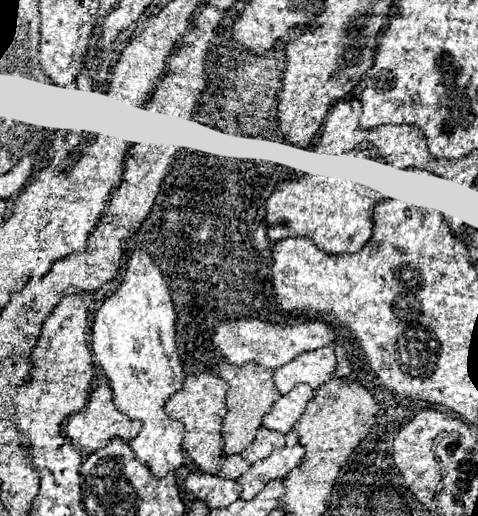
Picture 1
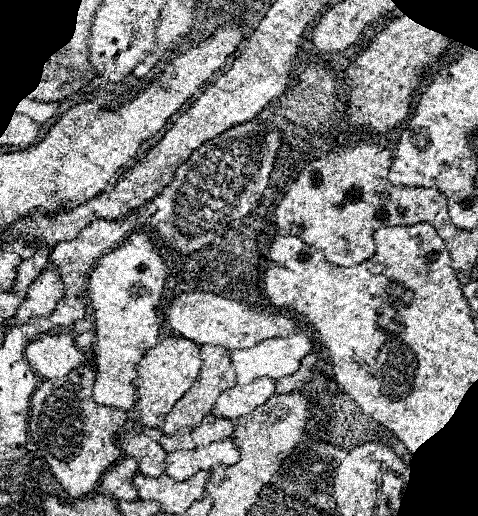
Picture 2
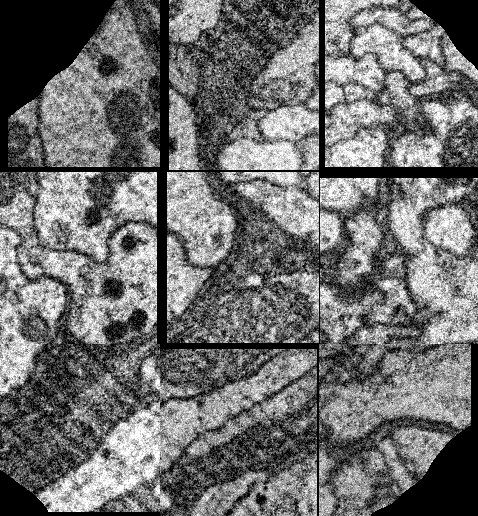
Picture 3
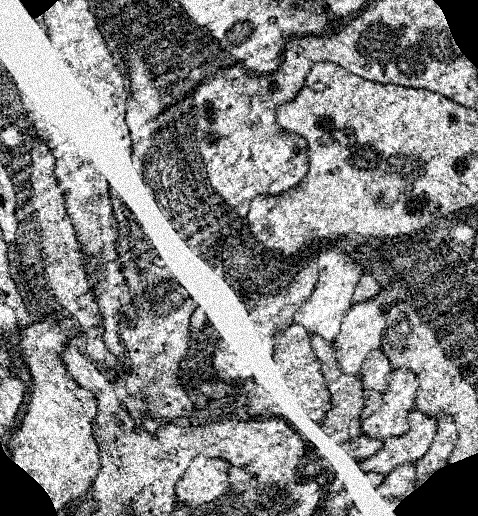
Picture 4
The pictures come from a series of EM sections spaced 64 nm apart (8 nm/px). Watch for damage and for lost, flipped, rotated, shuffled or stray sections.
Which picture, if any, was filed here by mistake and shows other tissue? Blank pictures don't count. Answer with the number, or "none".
none

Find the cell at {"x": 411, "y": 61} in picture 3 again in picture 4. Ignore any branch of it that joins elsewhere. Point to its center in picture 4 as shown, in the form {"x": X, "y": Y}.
{"x": 411, "y": 448}

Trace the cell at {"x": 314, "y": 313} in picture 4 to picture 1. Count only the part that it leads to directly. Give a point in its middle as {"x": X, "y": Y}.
{"x": 313, "y": 369}

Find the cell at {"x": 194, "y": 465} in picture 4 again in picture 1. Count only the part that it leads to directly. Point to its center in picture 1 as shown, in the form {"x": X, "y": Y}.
{"x": 99, "y": 422}

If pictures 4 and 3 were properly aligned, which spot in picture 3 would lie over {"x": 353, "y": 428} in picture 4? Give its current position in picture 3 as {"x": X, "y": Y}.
{"x": 386, "y": 103}

